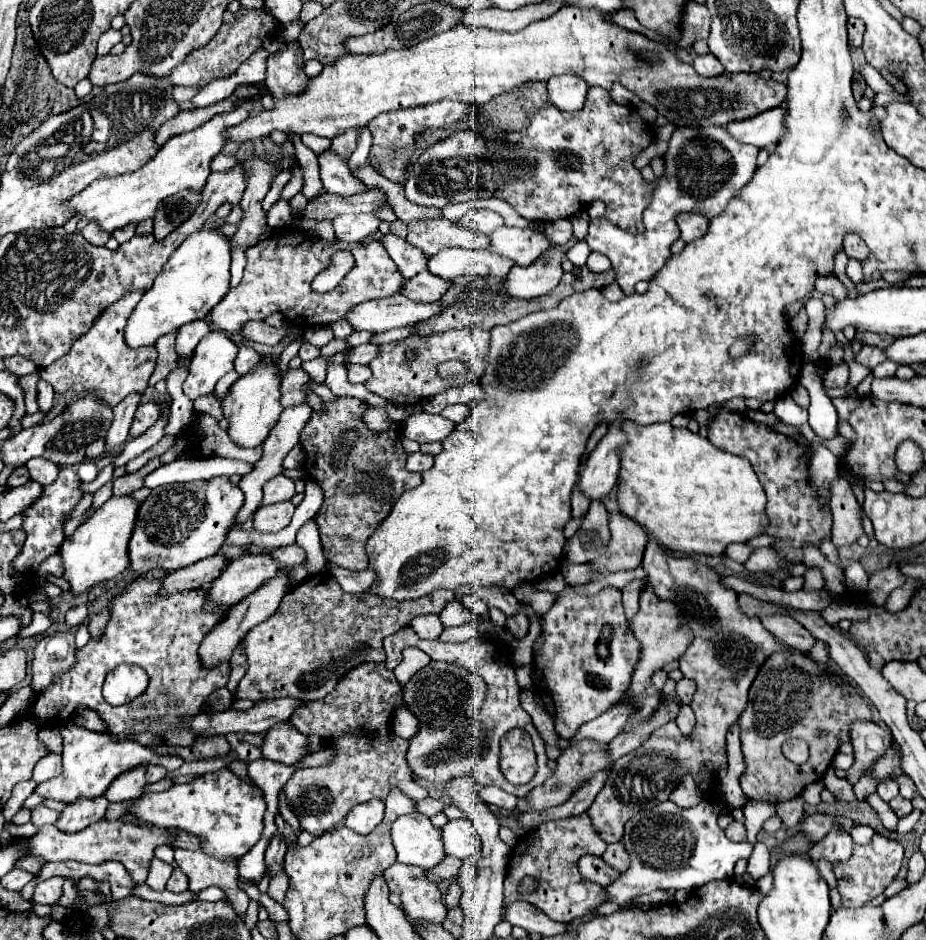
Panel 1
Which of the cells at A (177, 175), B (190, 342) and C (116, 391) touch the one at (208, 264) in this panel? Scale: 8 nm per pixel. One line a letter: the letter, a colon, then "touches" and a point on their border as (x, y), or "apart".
A: apart
B: touches (188, 323)
C: touches (125, 326)

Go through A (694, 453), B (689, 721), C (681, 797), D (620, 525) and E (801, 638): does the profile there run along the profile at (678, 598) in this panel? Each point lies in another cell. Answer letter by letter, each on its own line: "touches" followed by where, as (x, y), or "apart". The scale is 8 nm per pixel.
A: touches (663, 546)
B: touches (695, 721)
C: touches (681, 780)
D: touches (644, 551)
E: touches (775, 637)

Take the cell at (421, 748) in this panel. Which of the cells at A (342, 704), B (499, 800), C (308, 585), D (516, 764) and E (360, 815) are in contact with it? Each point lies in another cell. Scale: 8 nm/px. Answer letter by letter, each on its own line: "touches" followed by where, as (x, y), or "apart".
A: touches (408, 763)
B: touches (501, 789)
C: touches (386, 637)
D: touches (533, 749)
E: apart

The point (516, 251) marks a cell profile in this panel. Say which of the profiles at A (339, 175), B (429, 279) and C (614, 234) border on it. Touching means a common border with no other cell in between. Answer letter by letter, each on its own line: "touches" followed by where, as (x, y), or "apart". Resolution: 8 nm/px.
A: apart
B: apart
C: apart

